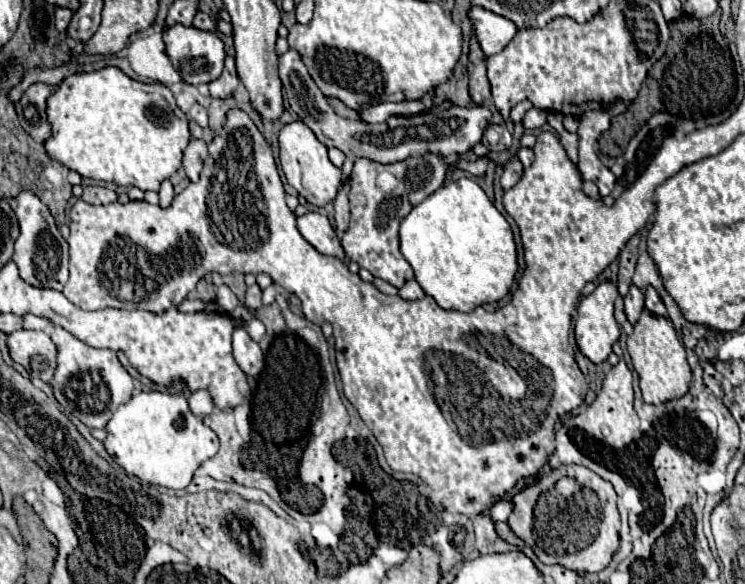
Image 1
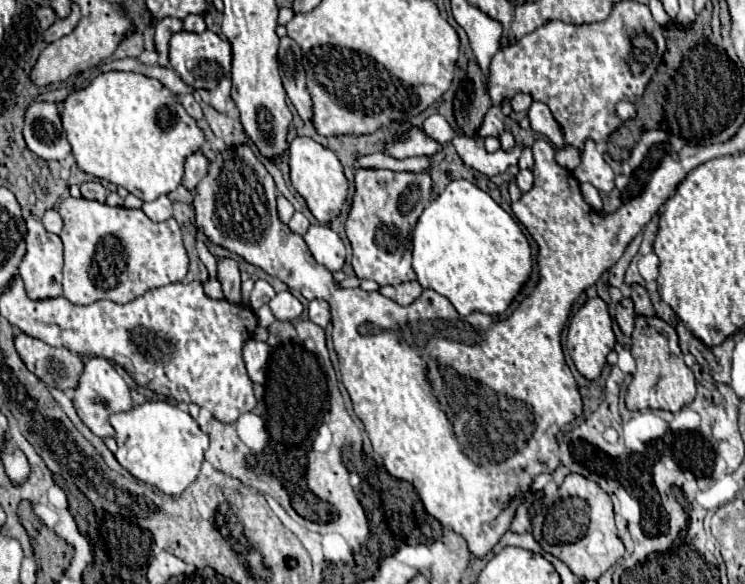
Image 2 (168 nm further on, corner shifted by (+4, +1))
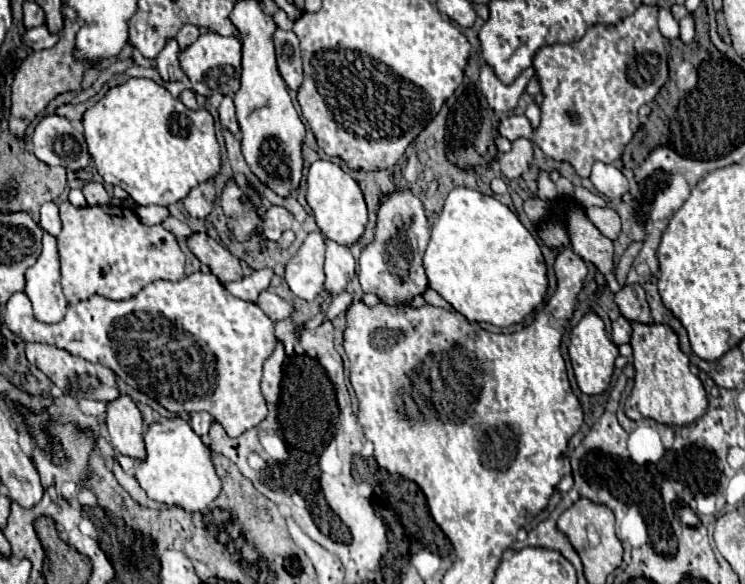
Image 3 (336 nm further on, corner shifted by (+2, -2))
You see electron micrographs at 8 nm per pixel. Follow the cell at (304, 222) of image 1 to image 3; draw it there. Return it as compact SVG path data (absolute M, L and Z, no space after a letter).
M325 238L325 288L337 296L347 288L347 282L355 276L355 260L347 246L341 246Z

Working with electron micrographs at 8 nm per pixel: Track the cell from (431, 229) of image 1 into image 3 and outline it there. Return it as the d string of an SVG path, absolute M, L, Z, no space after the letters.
M457 186L449 192L443 210L437 216L437 222L431 228L431 240L425 250L423 268L429 280L429 288L433 288L467 320L489 322L499 328L521 322L541 304L547 292L547 268L539 244L519 222L517 214L493 196L465 186Z

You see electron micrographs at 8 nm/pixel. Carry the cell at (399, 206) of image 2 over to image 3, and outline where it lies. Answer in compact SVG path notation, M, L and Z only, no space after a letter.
M397 188L391 194L383 194L377 208L377 222L375 222L375 238L371 244L367 244L359 258L359 282L363 292L373 292L381 298L381 302L389 306L401 306L409 302L413 296L423 294L427 288L427 276L423 272L423 252L427 248L429 240L429 224L425 216L423 202L417 194L413 194L409 188Z

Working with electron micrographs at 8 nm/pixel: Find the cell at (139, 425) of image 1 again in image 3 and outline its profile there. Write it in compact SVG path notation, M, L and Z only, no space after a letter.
M181 416L149 424L145 436L145 458L135 460L135 478L149 498L167 506L181 506L187 512L199 512L221 492L219 478L211 464L211 452Z

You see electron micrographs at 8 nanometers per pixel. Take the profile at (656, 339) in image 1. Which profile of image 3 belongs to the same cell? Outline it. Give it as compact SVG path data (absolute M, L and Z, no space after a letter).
M633 322L633 366L635 386L625 402L625 412L633 420L653 418L657 422L687 426L707 410L707 396L701 380L689 370L689 358L681 352L677 334L667 324Z

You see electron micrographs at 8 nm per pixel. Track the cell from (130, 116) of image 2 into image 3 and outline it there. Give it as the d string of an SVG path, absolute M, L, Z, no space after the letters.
M129 78L127 82L119 84L119 86L113 86L109 88L109 92L95 104L91 106L89 110L85 110L83 114L83 136L85 136L85 144L87 144L87 150L89 150L89 156L93 160L93 166L97 168L97 172L101 174L101 178L107 182L107 184L113 184L113 186L119 186L123 188L139 206L149 206L149 204L161 204L161 206L169 206L181 198L187 196L187 192L195 186L195 184L201 184L203 180L209 180L213 178L217 172L219 172L219 164L221 164L221 156L219 156L219 144L217 144L217 138L215 138L215 128L213 128L213 118L207 110L189 110L183 102L181 102L181 120L179 120L179 100L173 98L169 94L167 88L155 84L153 80L147 80L147 78Z

